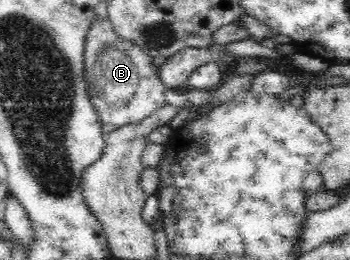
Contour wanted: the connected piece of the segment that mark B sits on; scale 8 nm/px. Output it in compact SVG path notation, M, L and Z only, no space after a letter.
M97 17L94 19L85 41L85 81L89 84L89 97L97 109L102 124L111 125L114 128L139 124L139 121L150 117L156 109L166 103L164 93L168 88L159 81L155 71L158 67L152 64L151 58L134 44L120 40L115 35L109 19L98 19Z

